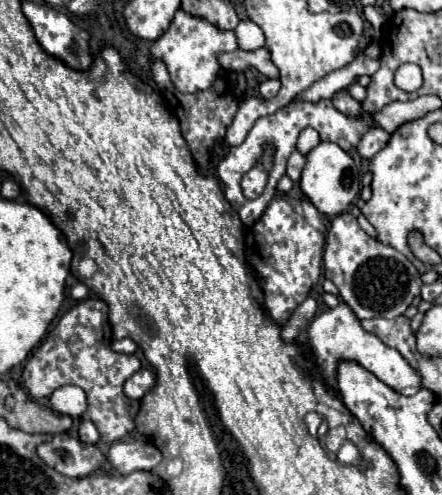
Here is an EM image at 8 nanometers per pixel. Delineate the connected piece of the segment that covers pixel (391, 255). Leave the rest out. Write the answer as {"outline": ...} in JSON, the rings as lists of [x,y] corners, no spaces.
{"outline":[[[339,214],[327,232],[325,278],[333,280],[339,288],[341,300],[361,318],[397,318],[401,316],[415,296],[419,296],[421,274],[417,268],[395,248],[381,244],[365,234],[357,218],[351,214]]]}

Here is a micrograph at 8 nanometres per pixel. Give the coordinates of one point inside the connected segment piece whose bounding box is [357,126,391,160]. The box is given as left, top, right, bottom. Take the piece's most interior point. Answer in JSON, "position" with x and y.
{"position":[376,139]}

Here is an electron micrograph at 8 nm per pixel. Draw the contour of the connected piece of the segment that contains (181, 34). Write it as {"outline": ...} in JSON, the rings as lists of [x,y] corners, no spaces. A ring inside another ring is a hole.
{"outline":[[[179,8],[171,20],[169,30],[153,42],[149,54],[153,60],[161,60],[167,66],[171,82],[179,92],[195,94],[195,92],[209,90],[217,74],[221,72],[221,64],[217,56],[223,52],[232,52],[235,48],[238,48],[237,38],[231,30],[221,30],[213,26],[209,20],[187,14],[185,10]]]}

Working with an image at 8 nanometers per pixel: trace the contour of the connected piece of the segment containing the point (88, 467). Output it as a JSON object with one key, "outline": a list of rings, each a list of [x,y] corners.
{"outline":[[[57,434],[51,440],[41,442],[37,454],[47,466],[69,478],[89,476],[105,460],[97,446],[85,446],[71,434]]]}

